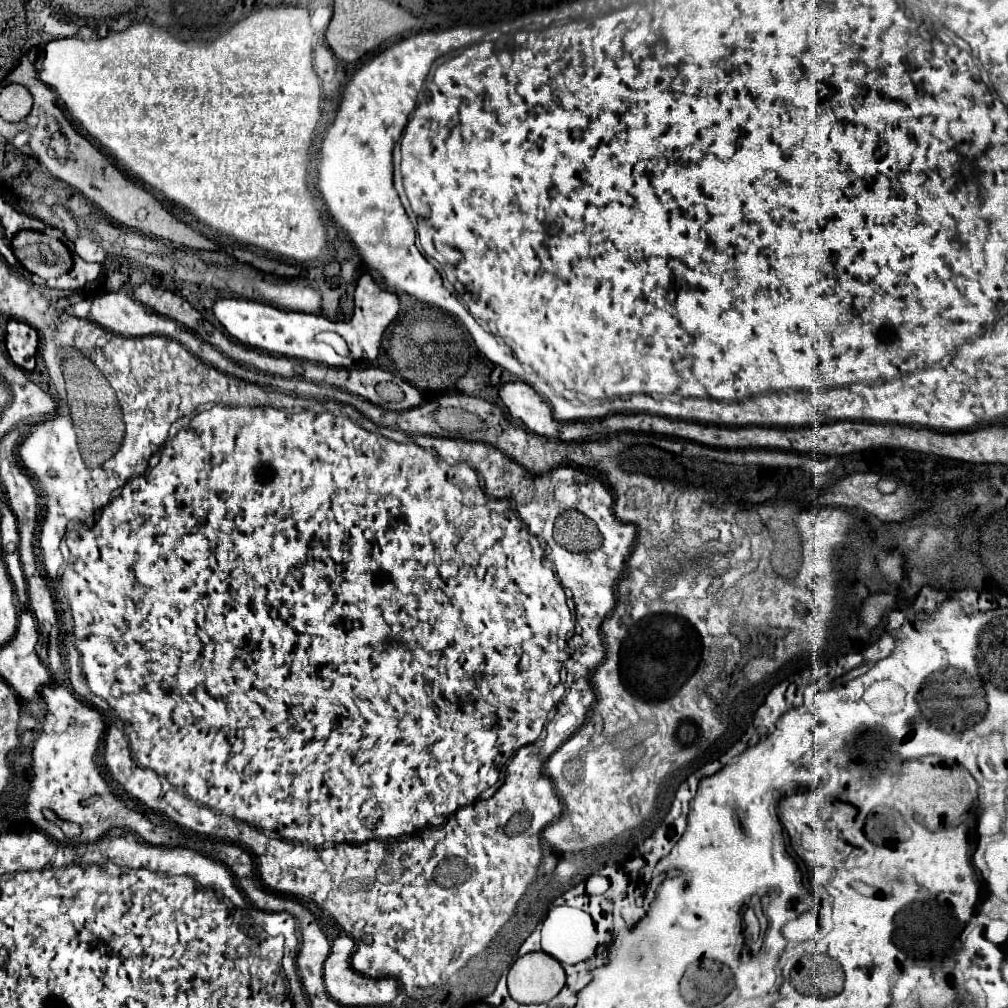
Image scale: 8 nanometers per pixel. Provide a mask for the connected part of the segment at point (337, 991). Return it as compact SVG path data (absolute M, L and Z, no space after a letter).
M340 936L334 940L330 956L324 962L324 984L328 994L344 1006L388 1006L398 994L398 984L392 978L372 980L358 974L350 964L352 952L354 952L354 940L350 936Z

